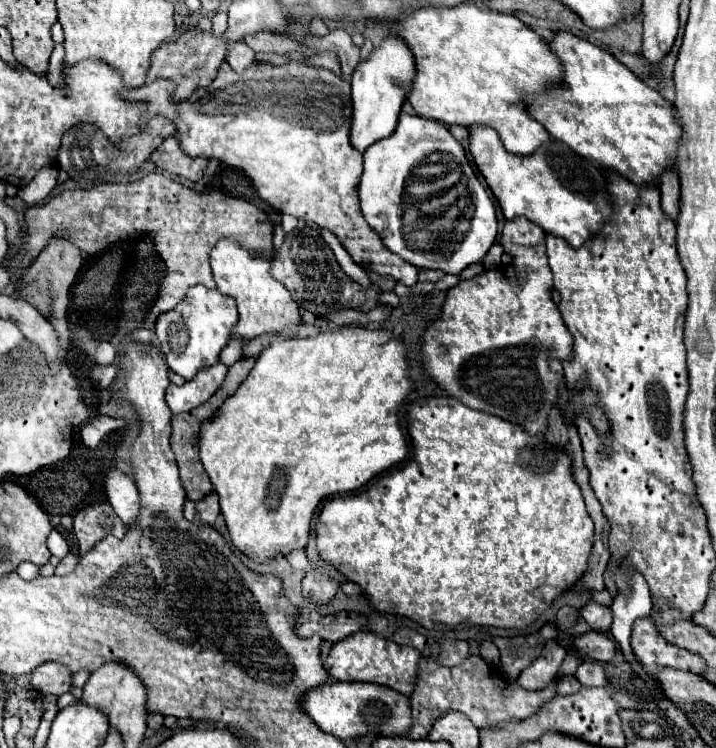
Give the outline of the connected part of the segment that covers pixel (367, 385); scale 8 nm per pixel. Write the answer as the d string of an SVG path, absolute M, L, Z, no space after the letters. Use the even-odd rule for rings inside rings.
M338 327L334 331L318 333L316 337L306 337L306 339L292 337L292 339L274 341L268 349L264 349L260 353L260 357L256 359L256 365L252 367L250 375L242 381L242 385L236 389L236 393L232 397L228 397L228 401L224 401L224 405L208 421L204 421L204 425L200 427L200 437L198 437L200 459L202 459L202 465L204 465L210 481L212 481L212 485L214 485L214 491L222 499L220 511L222 511L222 517L226 521L232 543L246 557L250 557L256 563L264 563L270 557L288 555L294 549L304 549L308 543L312 511L316 509L316 505L324 497L360 489L372 477L376 477L378 473L382 473L382 471L390 469L392 465L404 461L404 457L408 455L408 443L406 443L404 433L398 425L398 409L400 409L402 401L406 399L406 395L410 393L410 389L412 389L412 381L408 377L406 347L400 339L394 339L394 335L386 329Z

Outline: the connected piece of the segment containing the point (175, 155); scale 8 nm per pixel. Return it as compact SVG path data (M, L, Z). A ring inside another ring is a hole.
M168 137L154 153L152 153L152 163L158 167L158 169L164 169L164 171L170 171L178 177L184 177L192 183L200 181L202 179L202 171L204 167L208 165L208 159L202 159L202 157L188 157L180 151L178 147L178 139L176 137Z

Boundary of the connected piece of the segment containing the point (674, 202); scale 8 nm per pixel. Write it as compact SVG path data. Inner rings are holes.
M668 169L664 175L660 175L660 193L662 193L662 209L668 217L678 217L678 199L680 199L680 183L678 173L674 169Z

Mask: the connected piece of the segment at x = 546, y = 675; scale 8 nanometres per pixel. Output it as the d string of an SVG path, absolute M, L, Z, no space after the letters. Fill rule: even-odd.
M554 641L546 643L542 655L532 665L528 665L528 669L524 669L524 673L520 673L518 683L528 691L544 689L546 685L550 685L554 681L564 657L566 657L566 649L562 645L558 645Z

